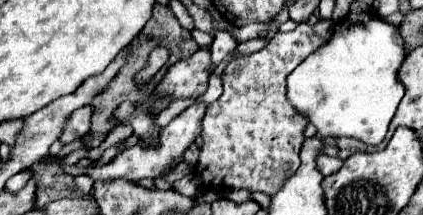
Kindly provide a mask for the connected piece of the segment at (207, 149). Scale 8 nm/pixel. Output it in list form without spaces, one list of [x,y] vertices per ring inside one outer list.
[[[301,23],[297,29],[289,33],[275,33],[271,41],[257,53],[233,59],[223,75],[223,95],[207,107],[203,117],[203,147],[197,161],[197,175],[207,187],[227,187],[227,189],[249,189],[261,191],[265,195],[277,193],[283,179],[289,179],[299,167],[299,143],[305,141],[303,129],[309,119],[303,113],[297,113],[287,99],[287,75],[301,63],[305,57],[315,53],[325,39],[315,35],[315,31]]]

